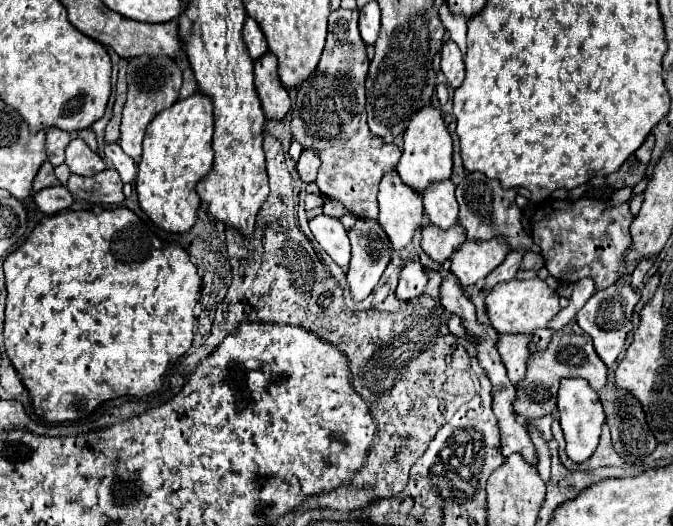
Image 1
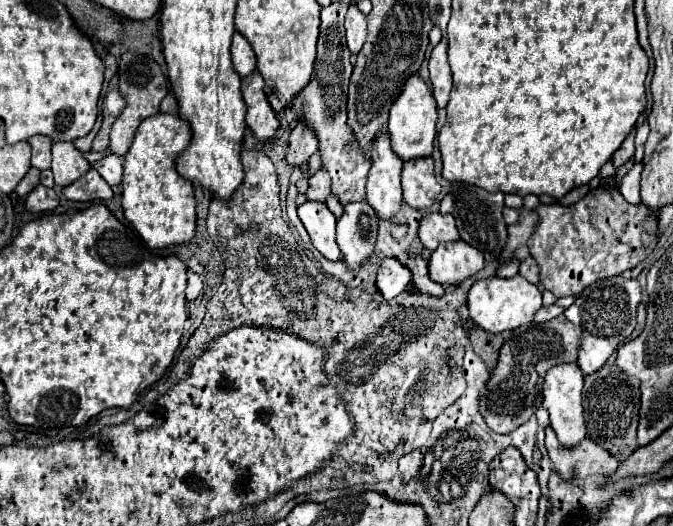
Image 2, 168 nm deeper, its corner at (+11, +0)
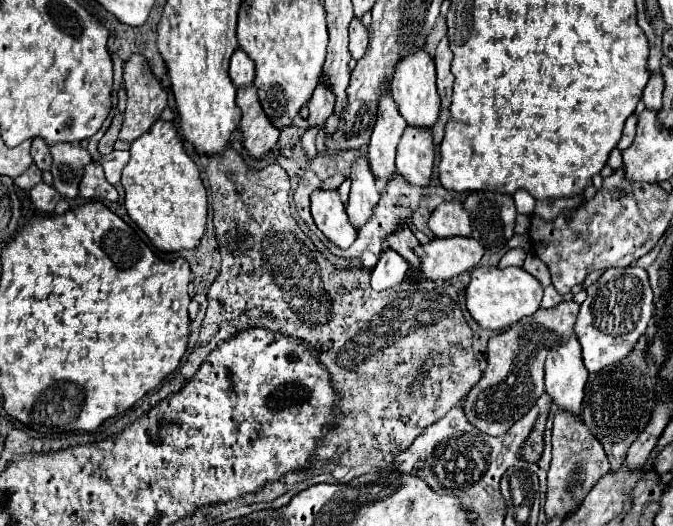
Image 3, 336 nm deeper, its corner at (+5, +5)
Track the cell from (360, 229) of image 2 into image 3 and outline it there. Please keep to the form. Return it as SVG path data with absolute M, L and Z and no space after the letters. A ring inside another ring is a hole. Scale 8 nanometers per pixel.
M358 157L356 161L352 161L350 179L352 179L352 189L346 211L350 221L356 227L362 227L370 219L372 209L380 199L380 193L376 189L376 177L370 171L366 157Z

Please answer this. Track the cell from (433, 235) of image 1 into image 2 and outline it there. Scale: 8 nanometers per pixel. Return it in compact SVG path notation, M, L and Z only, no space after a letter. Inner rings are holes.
M434 212L434 214L426 214L420 220L418 238L420 238L424 248L434 252L438 248L438 244L458 240L460 236L458 236L458 230L456 230L456 222L450 214Z

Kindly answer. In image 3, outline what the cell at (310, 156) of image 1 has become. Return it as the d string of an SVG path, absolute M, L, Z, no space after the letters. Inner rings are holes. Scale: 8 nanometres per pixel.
M320 77L320 83L318 83L318 87L314 89L312 99L310 99L310 103L308 103L308 109L310 109L308 123L310 123L310 127L314 127L314 125L324 127L326 117L332 115L332 111L334 111L334 103L336 103L336 97L334 97L332 89L326 85L324 77Z

